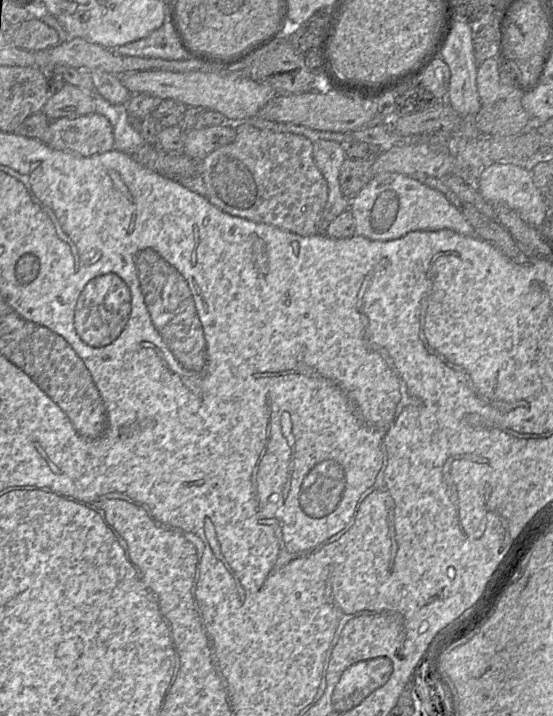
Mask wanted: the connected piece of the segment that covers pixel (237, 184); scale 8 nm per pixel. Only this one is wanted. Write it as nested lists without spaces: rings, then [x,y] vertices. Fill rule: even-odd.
[[[245,122],[231,124],[235,126],[235,140],[199,162],[199,175],[204,181],[210,203],[232,216],[270,224],[300,236],[318,234],[328,199],[328,184],[315,164],[314,143],[302,135],[259,129]]]

